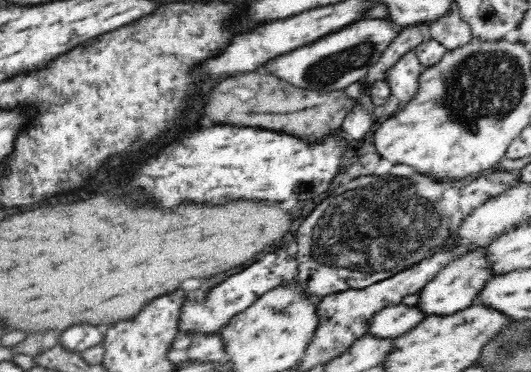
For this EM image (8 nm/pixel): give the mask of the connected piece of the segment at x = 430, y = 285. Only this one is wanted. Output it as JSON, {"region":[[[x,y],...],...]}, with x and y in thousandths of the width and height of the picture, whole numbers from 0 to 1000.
{"region":[[[913,664],[893,667],[893,672],[844,704],[810,758],[804,758],[804,766],[793,780],[785,823],[802,847],[855,844],[863,833],[874,833],[878,823],[889,823],[893,801],[900,801],[900,790],[915,769],[915,758],[923,758],[934,742],[938,739],[927,726]]]}

